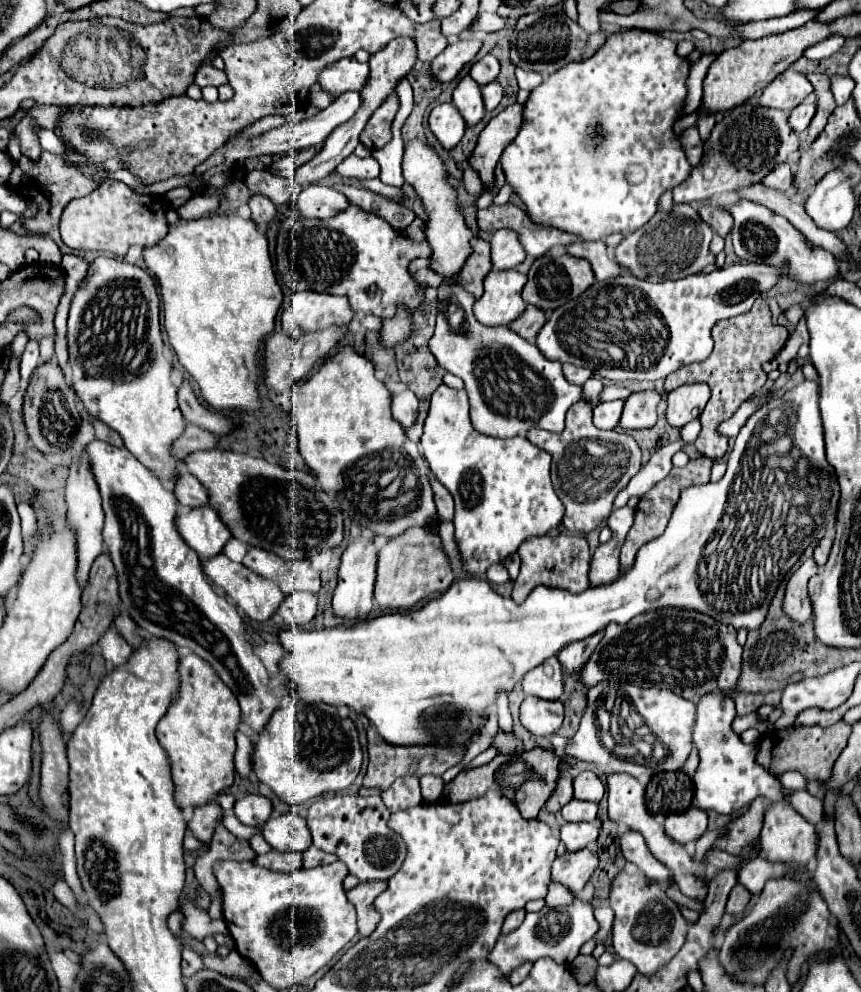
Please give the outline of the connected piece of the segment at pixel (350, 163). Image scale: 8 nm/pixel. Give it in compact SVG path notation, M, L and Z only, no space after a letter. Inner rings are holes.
M353 153L337 165L335 173L341 177L349 177L349 179L375 179L379 177L379 163L373 157L361 159Z

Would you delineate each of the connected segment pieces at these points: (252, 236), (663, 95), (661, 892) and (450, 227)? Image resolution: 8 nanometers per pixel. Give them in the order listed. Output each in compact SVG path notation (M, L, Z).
M251 197L249 209L251 221L239 219L237 215L201 217L195 221L179 219L175 225L169 225L169 233L159 245L143 251L143 259L159 279L165 313L163 325L167 329L169 343L175 349L181 365L197 381L207 405L211 409L259 413L263 409L257 389L261 377L259 351L263 345L261 341L265 341L265 337L275 329L275 315L283 303L283 291L273 273L267 237L257 231L257 227L269 227L277 215L277 209L267 197Z
M627 29L627 31L617 31L611 33L605 41L603 47L599 47L593 57L585 61L573 61L555 73L551 73L539 87L535 87L523 107L523 123L517 133L517 137L507 145L503 151L499 163L503 167L507 183L513 187L513 191L519 195L519 199L525 203L525 211L529 219L537 225L547 225L561 229L565 233L571 233L583 241L595 241L595 239L605 239L611 233L633 233L641 225L645 225L659 209L659 199L665 191L671 191L675 185L681 185L689 177L689 171L693 169L687 161L685 149L681 145L681 135L675 133L675 123L683 115L683 107L687 101L687 77L689 77L689 59L677 55L677 43L663 37L661 33L655 31L645 31L645 29Z
M621 871L611 883L609 903L615 911L615 953L621 959L631 961L641 975L655 975L657 969L665 967L685 945L689 923L685 917L681 917L679 907L665 895L665 885L651 881L645 875L627 875L625 871Z
M411 141L405 147L405 155L402 160L402 171L405 182L411 183L415 191L421 195L427 211L429 211L429 221L425 235L429 243L433 245L433 269L445 277L455 275L461 265L465 263L467 255L471 253L469 239L473 233L467 229L459 203L457 203L457 193L451 185L447 185L447 167L439 159L439 155L425 143L421 141Z

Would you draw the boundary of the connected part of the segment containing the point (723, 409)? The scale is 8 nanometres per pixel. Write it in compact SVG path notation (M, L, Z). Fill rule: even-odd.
M759 297L755 305L751 307L751 311L741 313L731 319L723 319L713 327L715 349L705 361L683 365L681 369L677 369L665 379L665 391L671 391L685 383L707 383L711 389L711 399L703 411L703 417L699 417L703 429L695 441L695 447L701 455L707 455L711 459L721 459L725 455L727 437L719 433L719 425L733 415L735 407L739 407L745 399L753 397L755 391L759 391L765 385L767 373L763 371L761 365L765 361L775 359L785 347L787 339L789 339L787 327L773 325L771 309L767 301Z

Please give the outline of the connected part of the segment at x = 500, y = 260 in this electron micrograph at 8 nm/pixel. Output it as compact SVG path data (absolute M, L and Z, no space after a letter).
M499 229L497 233L493 233L489 243L493 269L515 269L525 259L525 251L521 249L515 233Z

